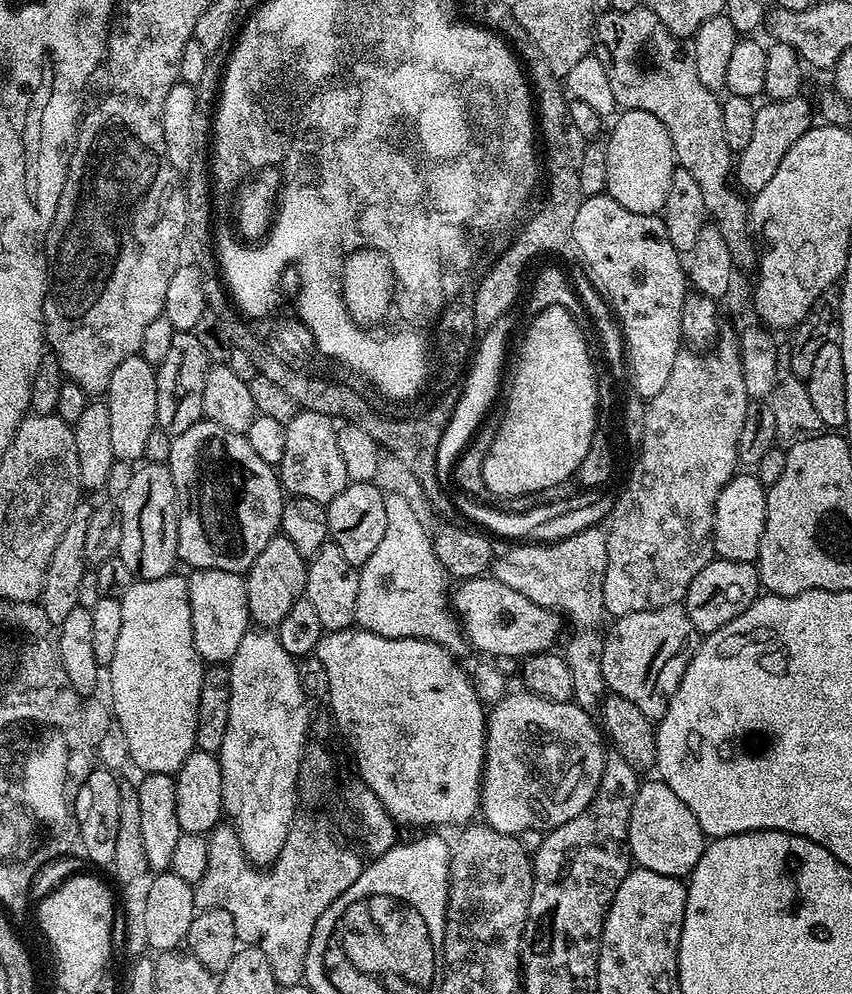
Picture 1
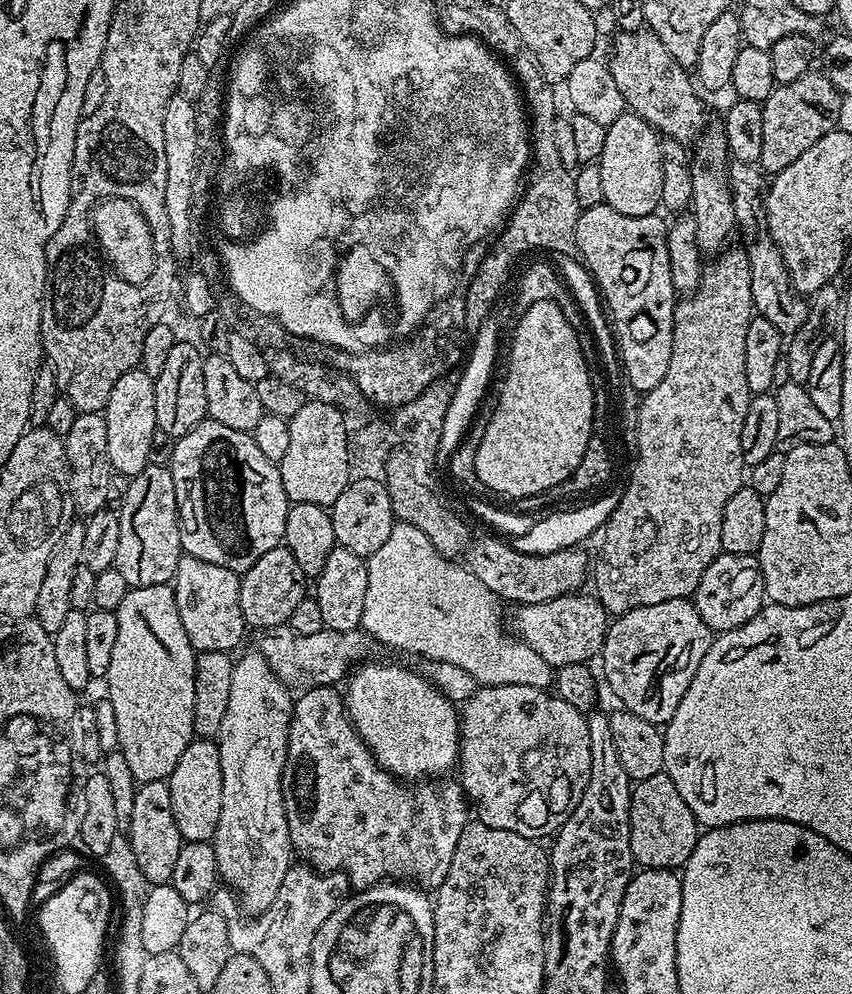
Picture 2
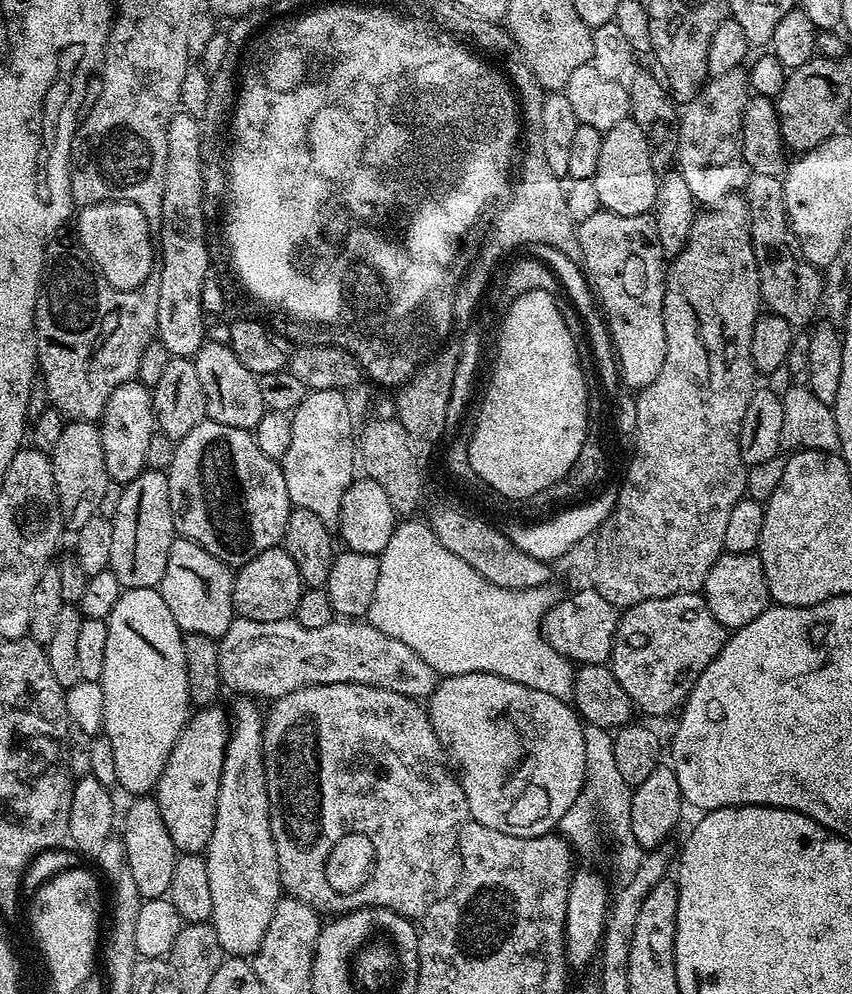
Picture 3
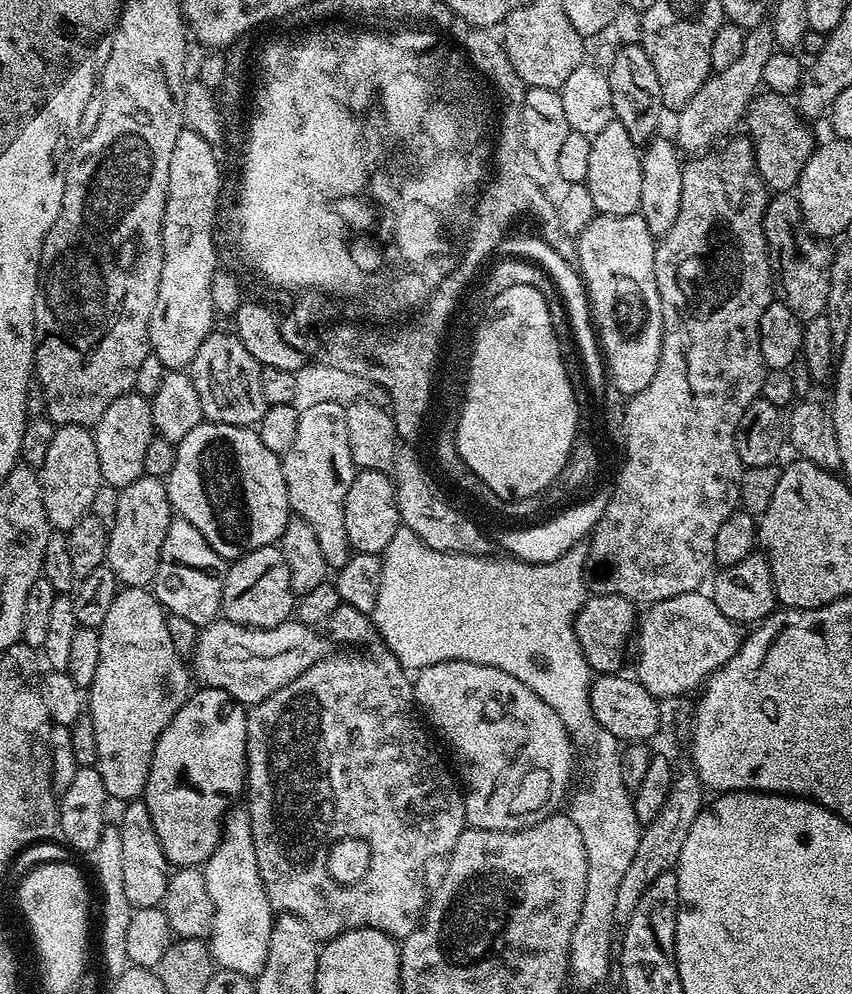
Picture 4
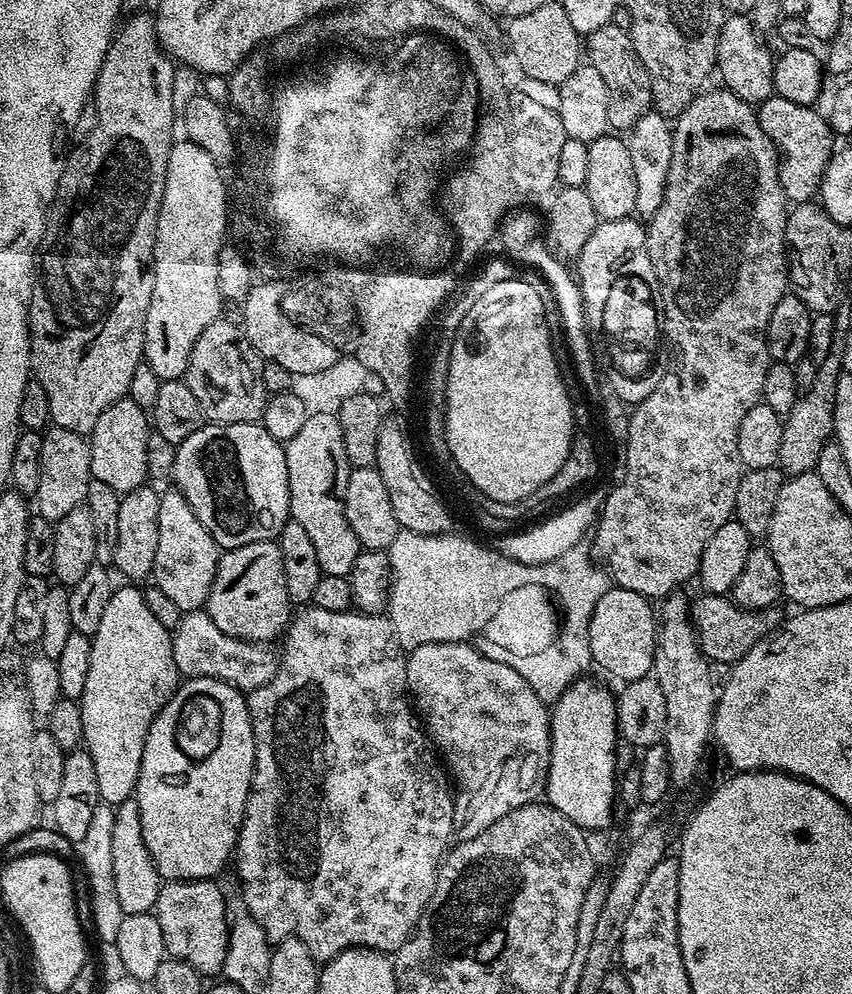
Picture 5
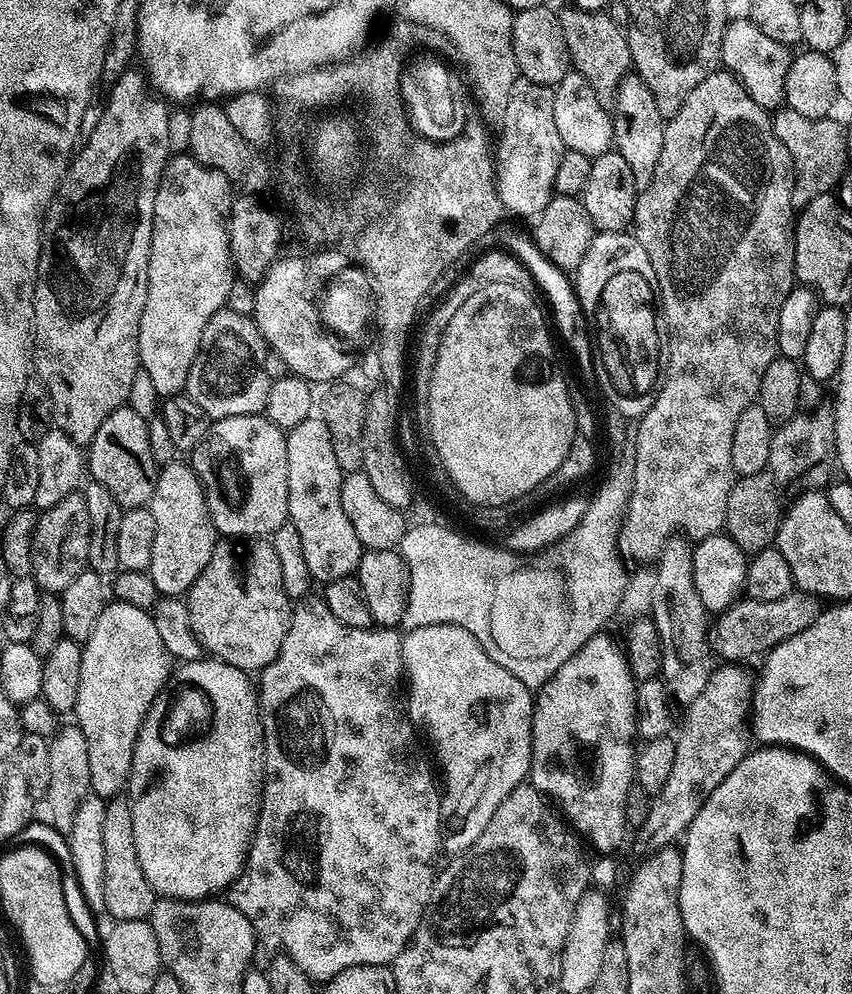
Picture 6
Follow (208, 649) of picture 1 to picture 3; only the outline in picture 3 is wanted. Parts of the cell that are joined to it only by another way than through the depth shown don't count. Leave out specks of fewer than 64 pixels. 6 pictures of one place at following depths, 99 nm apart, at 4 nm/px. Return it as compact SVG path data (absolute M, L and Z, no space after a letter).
M177 538L170 546L170 558L166 558L166 574L162 574L159 592L174 614L181 632L185 634L202 634L219 638L230 630L234 619L232 606L232 582L234 572L214 554L210 554L193 540Z

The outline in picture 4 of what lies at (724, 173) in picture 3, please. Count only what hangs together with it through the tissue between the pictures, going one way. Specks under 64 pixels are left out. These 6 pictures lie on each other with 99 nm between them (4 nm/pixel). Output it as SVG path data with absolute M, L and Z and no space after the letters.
M765 22L757 28L749 28L745 31L744 45L738 58L730 62L730 66L713 71L702 86L702 90L698 90L698 94L694 94L694 98L690 98L690 102L686 102L686 106L675 113L674 140L681 153L703 154L715 149L721 141L731 137L737 131L735 128L739 124L741 127L742 121L747 117L750 102L756 93L761 91L766 62L777 48L771 23Z

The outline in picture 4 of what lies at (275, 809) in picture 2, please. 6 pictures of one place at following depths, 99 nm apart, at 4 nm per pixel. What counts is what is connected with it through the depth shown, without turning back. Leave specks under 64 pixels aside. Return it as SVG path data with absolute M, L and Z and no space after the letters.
M236 806L229 811L220 844L203 864L202 871L206 878L206 890L210 890L210 902L214 905L210 933L213 961L223 970L234 970L249 978L260 976L270 950L274 909L258 874L254 834L243 807Z

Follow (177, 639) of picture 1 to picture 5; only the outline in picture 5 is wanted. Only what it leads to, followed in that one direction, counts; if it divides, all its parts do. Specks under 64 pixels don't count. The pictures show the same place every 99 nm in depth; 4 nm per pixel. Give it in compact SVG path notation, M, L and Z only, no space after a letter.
M136 586L128 587L132 588L117 587L110 602L106 602L102 623L91 637L90 671L86 673L86 690L78 701L84 731L82 744L94 762L94 774L98 774L98 794L103 803L113 806L133 799L146 734L162 706L166 706L182 683L180 671L174 666L171 631L154 618L150 606L146 606L143 591Z

